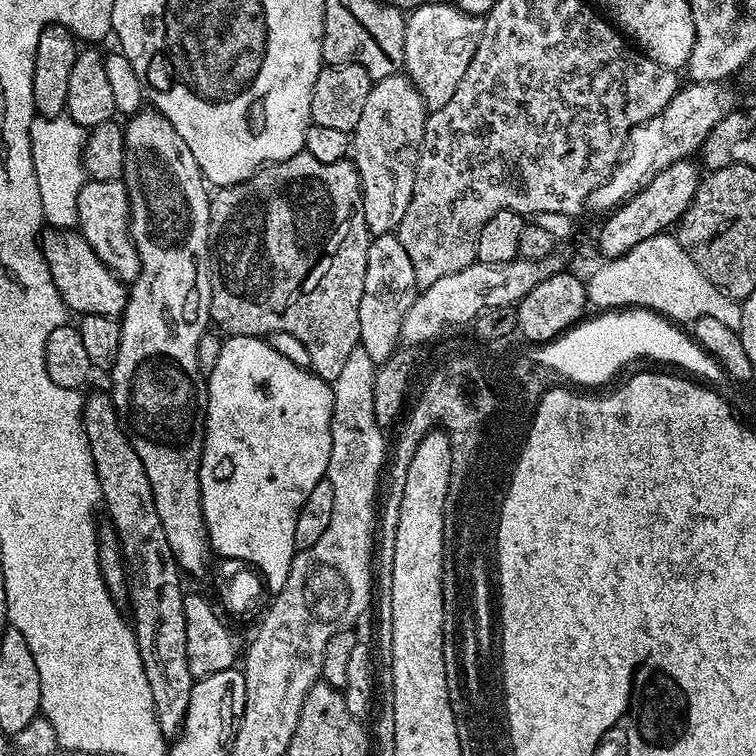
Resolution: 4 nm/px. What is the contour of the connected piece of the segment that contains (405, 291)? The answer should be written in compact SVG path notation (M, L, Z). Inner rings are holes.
M395 233L373 237L367 255L366 283L358 310L358 320L359 345L377 366L384 364L397 351L397 342L402 338L401 324L417 295L414 268L399 237Z

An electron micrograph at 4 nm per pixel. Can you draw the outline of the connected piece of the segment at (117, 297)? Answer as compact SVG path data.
M45 227L40 234L40 249L46 258L46 266L50 266L50 278L54 278L54 286L58 286L58 294L68 307L69 313L89 316L119 317L128 301L128 288L125 281L118 277L94 254L90 242L81 236L79 231L70 228Z

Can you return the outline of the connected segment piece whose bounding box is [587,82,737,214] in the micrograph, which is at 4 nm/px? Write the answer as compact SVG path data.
M688 82L677 91L676 97L669 102L662 114L654 114L646 122L634 126L628 133L626 151L616 169L590 194L587 207L596 212L611 213L625 204L630 197L638 194L674 162L695 157L718 122L726 118L737 107L736 96L724 82L697 84Z

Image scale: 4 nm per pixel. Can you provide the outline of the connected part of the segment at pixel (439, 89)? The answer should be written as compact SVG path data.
M421 2L407 13L404 25L406 42L403 75L418 90L424 100L425 109L428 112L437 112L442 106L446 106L446 102L450 102L450 98L454 98L458 82L462 82L466 75L466 66L470 66L470 58L474 58L474 50L478 50L484 21L479 15L463 12L451 2Z

